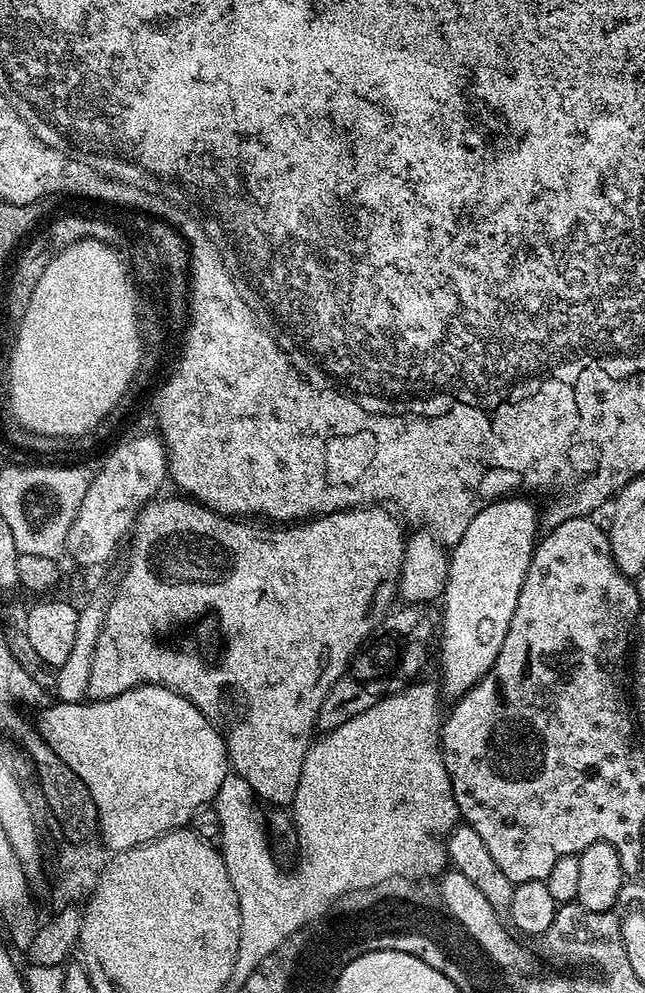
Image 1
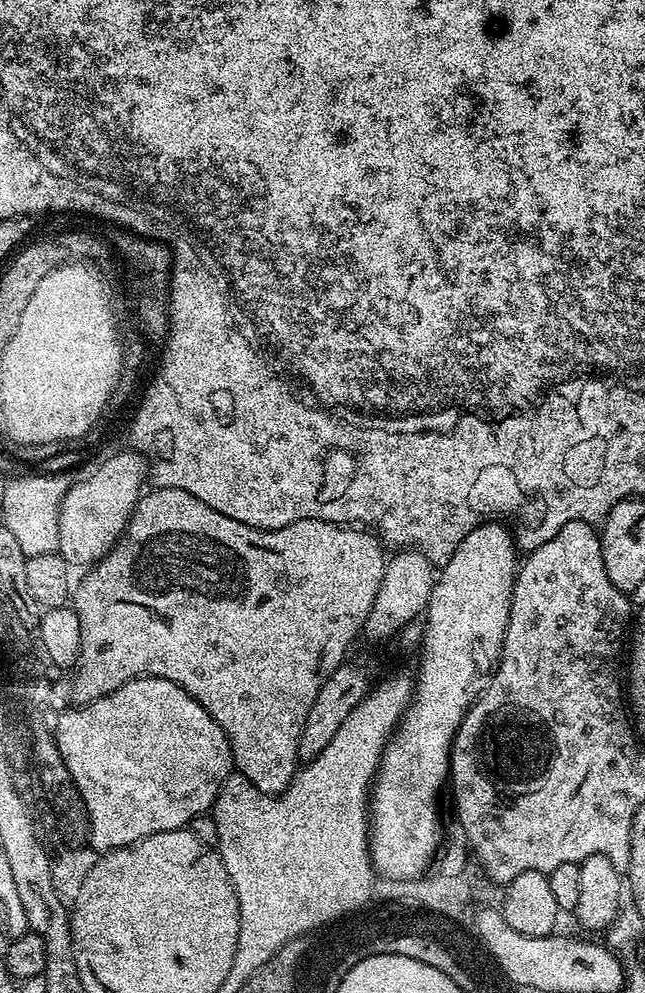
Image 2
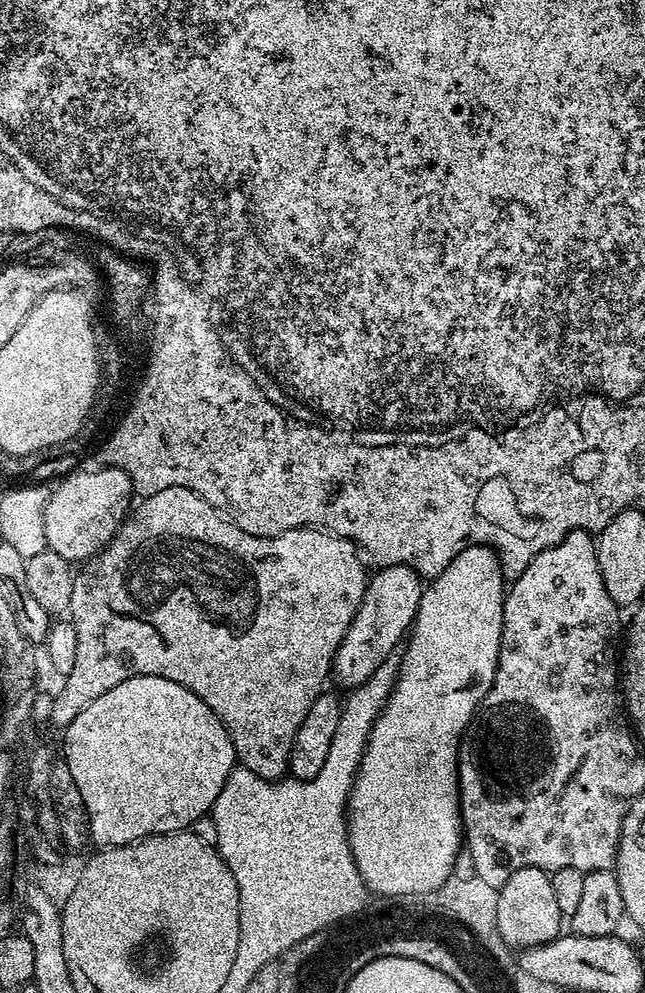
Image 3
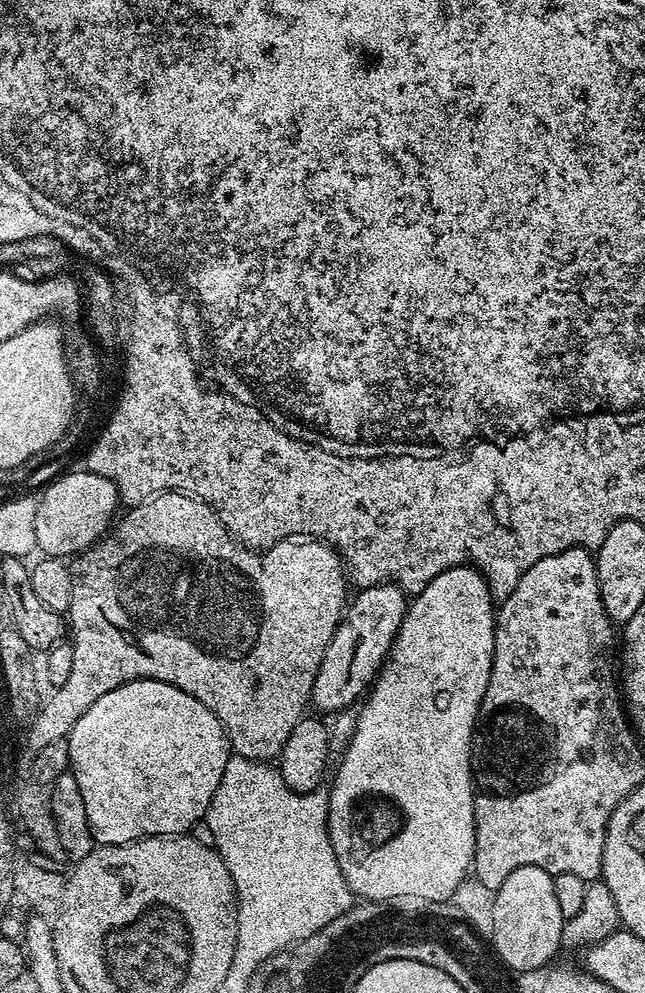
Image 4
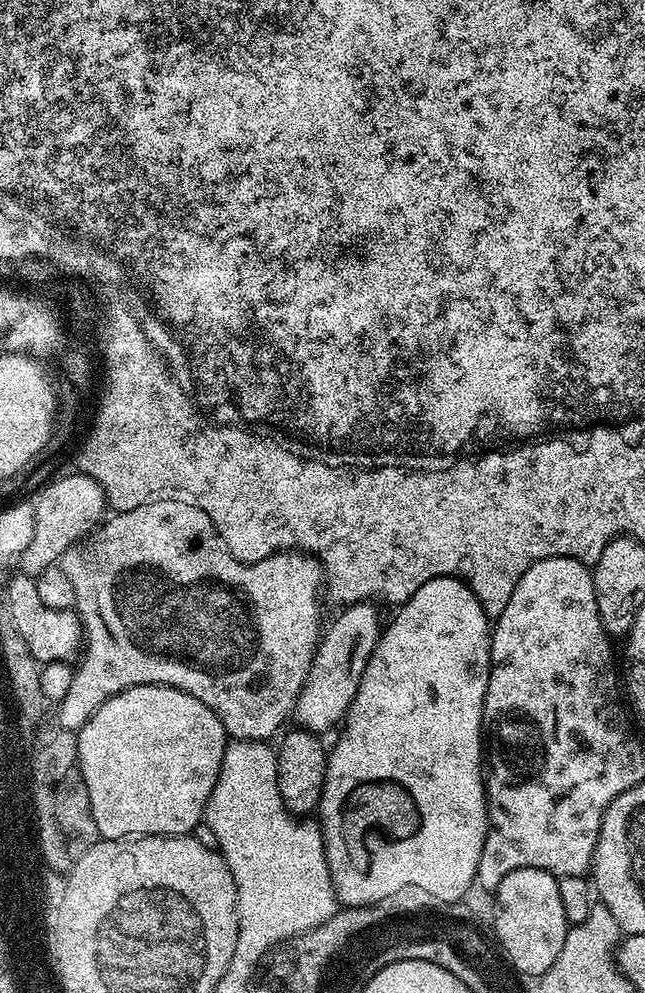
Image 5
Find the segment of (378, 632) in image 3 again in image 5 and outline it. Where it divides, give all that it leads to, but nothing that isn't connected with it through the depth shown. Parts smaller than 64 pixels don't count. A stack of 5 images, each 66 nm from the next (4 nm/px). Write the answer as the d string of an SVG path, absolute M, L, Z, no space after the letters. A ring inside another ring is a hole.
M372 602L347 605L341 611L344 613L329 628L327 625L323 629L316 657L312 659L308 681L298 694L294 720L299 727L325 734L332 727L335 729L348 715L348 708L354 702L354 694L358 694L366 662L370 662L370 654L374 654L374 646L380 640L382 620L380 624L380 612L376 606Z

